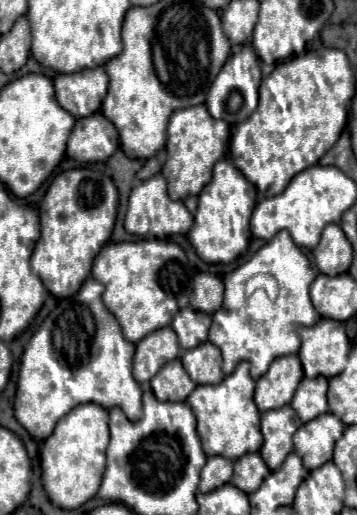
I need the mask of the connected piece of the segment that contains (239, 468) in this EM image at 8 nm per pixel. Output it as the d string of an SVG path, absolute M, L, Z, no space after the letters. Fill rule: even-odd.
M258 452L244 454L242 458L238 458L234 462L234 476L232 476L230 484L240 488L242 492L250 494L264 482L264 478L268 474L270 474L270 468L264 464L264 460L260 458Z

